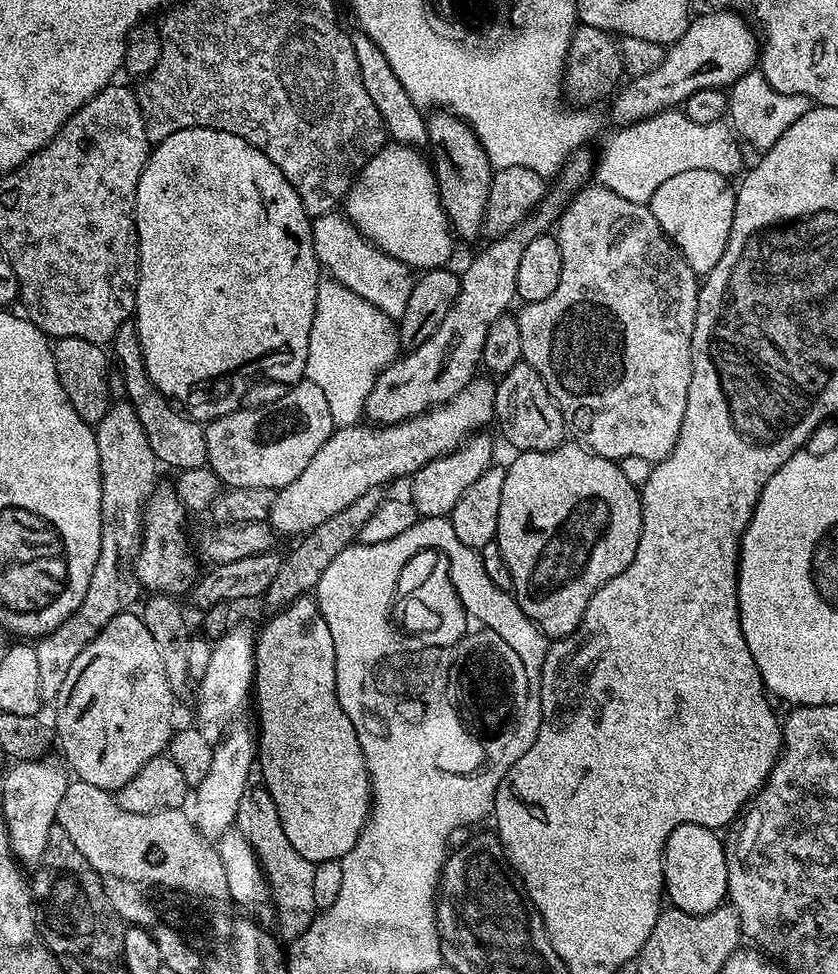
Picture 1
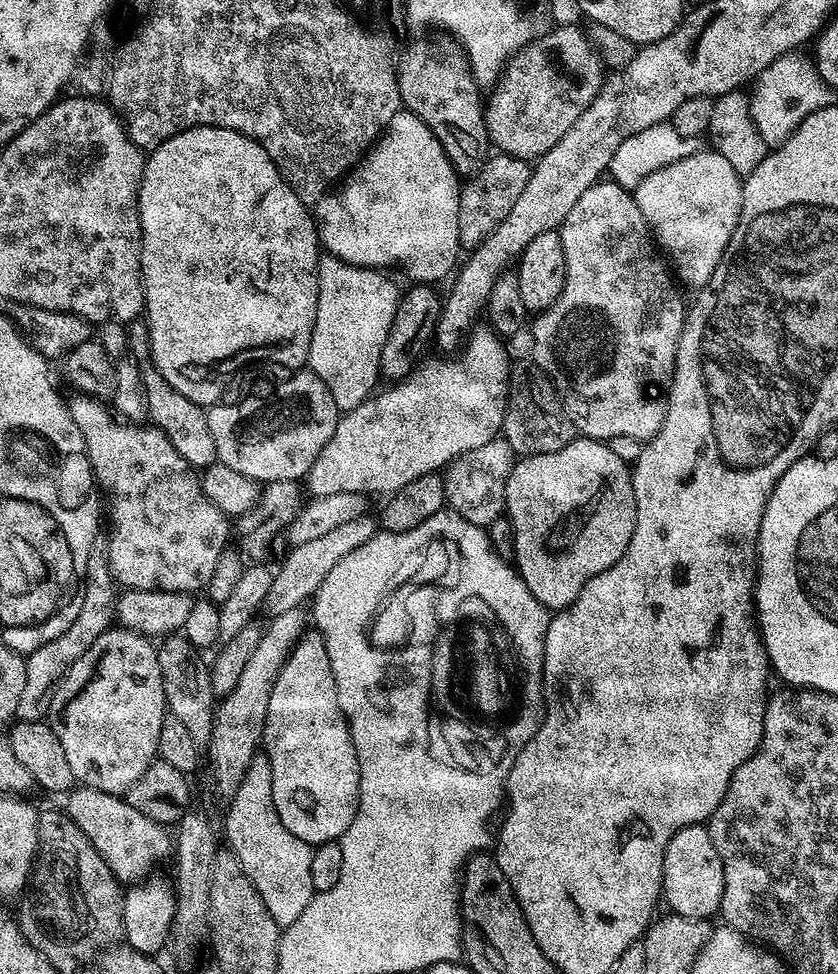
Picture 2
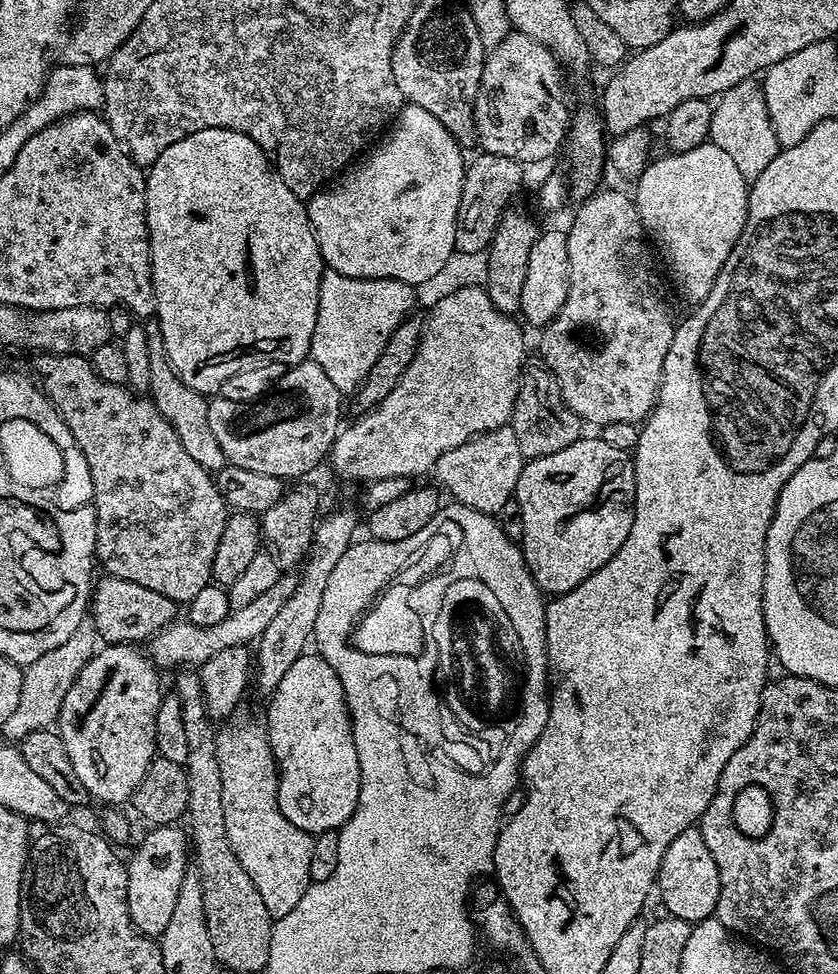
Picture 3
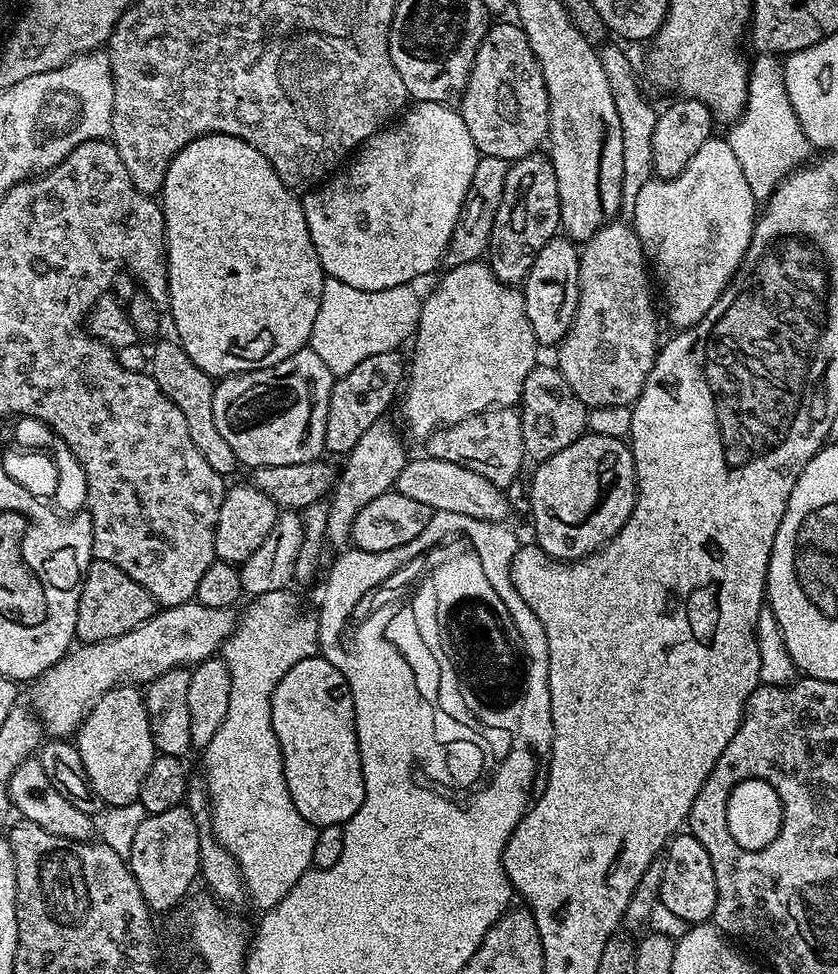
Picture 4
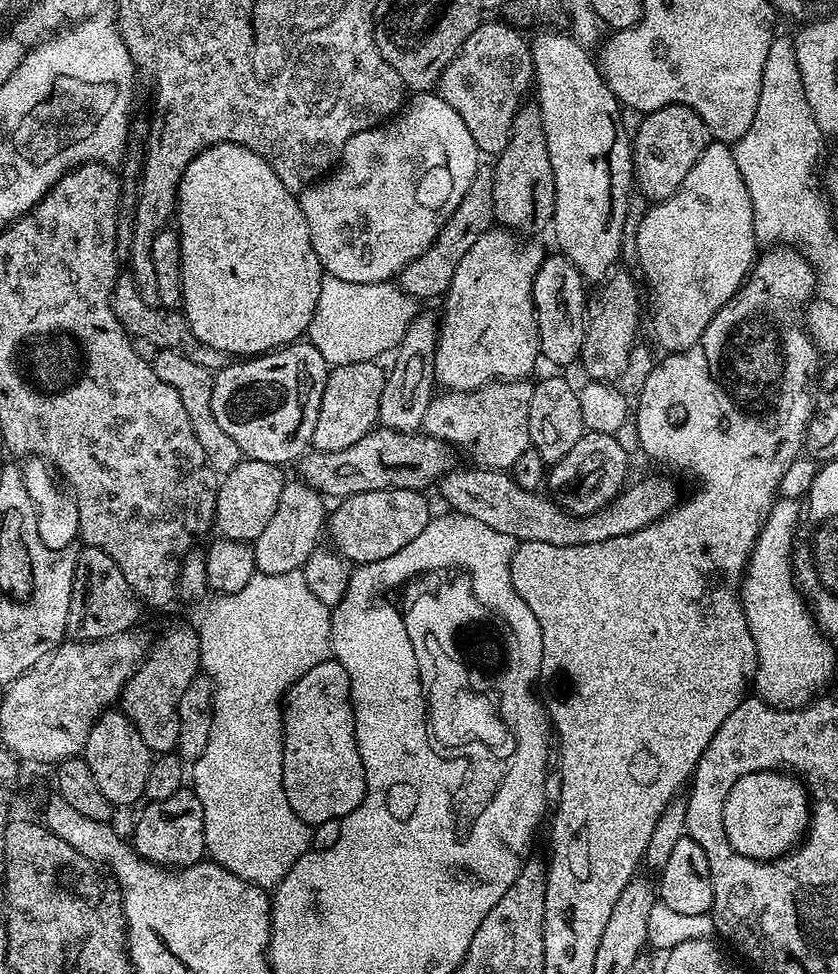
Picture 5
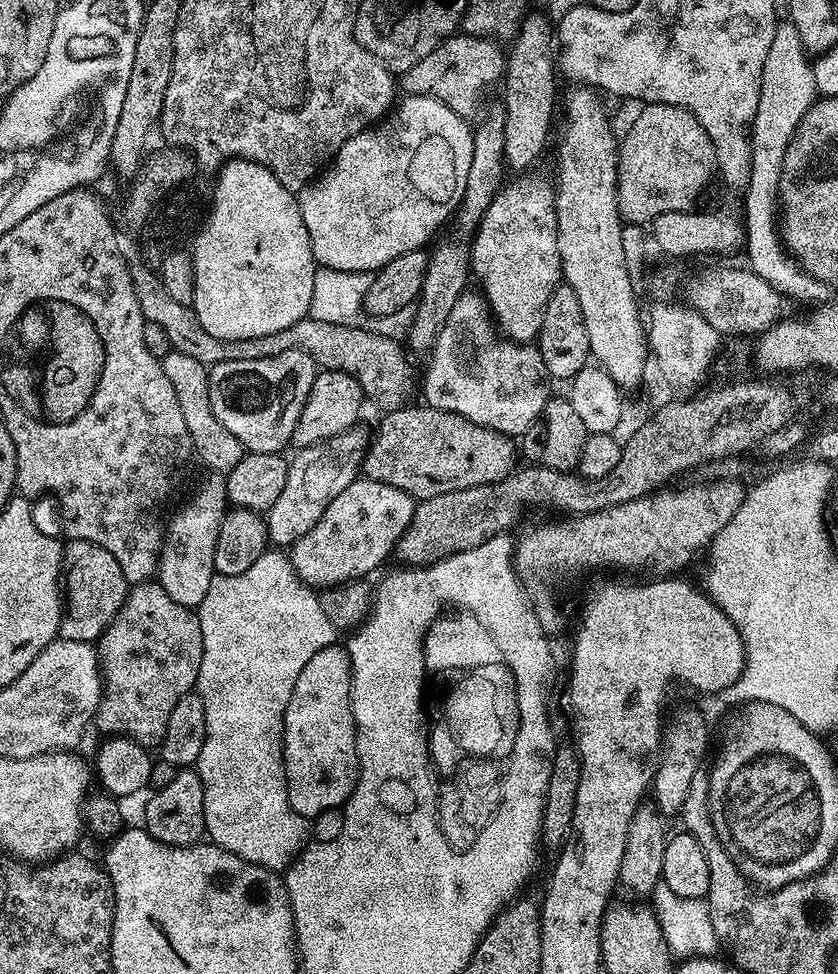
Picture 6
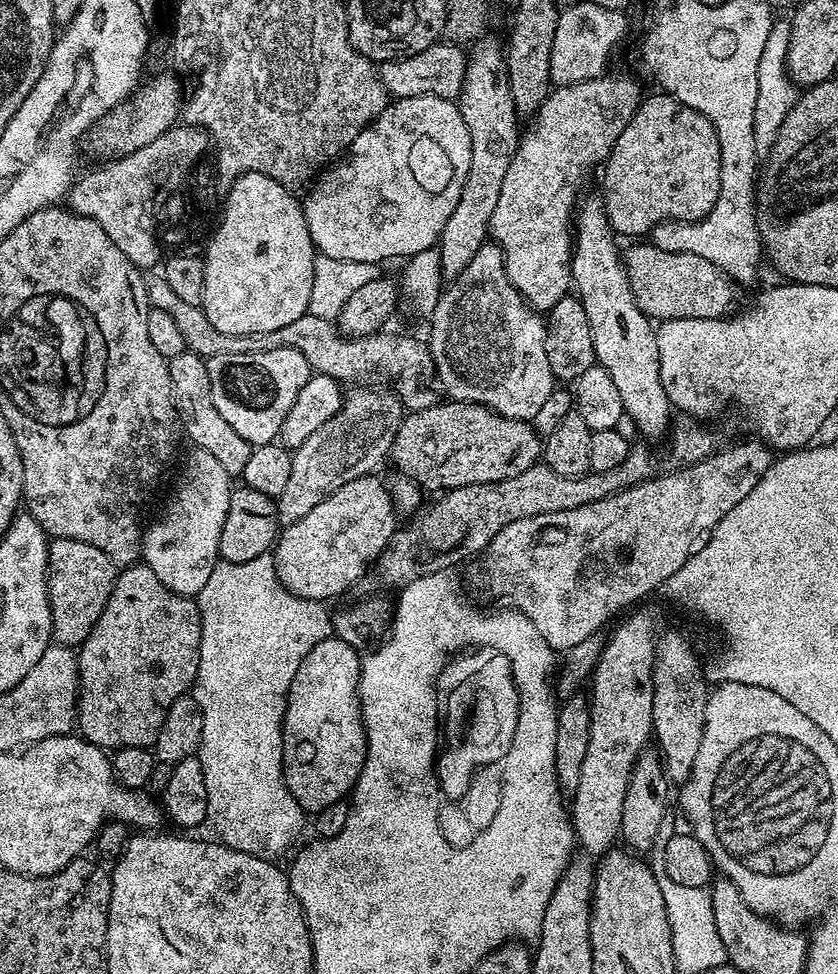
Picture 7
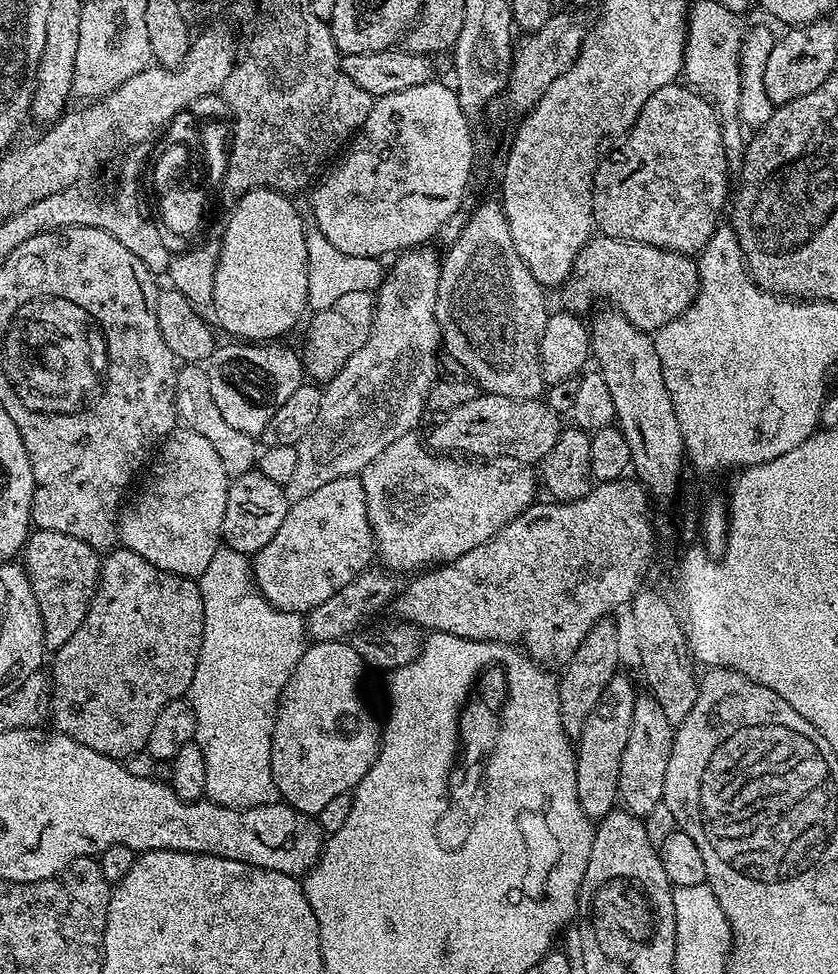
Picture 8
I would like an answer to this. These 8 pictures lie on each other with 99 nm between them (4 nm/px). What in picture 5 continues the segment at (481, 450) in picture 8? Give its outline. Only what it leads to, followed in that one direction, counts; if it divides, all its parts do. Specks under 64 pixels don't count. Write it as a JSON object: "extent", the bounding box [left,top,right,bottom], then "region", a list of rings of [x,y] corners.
{"extent":[298,430,454,498],"region":[[[373,430],[358,438],[354,446],[346,446],[346,450],[325,453],[315,450],[305,452],[298,461],[299,479],[328,498],[331,496],[343,498],[387,488],[428,490],[428,487],[431,484],[433,487],[445,472],[453,471],[452,455],[454,455],[453,449],[433,436]]]}

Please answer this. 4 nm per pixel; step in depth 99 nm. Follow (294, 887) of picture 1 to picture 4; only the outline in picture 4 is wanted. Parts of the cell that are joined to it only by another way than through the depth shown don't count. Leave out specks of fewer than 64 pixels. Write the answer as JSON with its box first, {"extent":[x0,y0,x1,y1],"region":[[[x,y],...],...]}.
{"extent":[202,589,320,910],"region":[[[284,589],[255,597],[250,602],[248,613],[239,617],[236,631],[224,643],[222,659],[228,663],[232,679],[230,710],[226,710],[226,718],[222,726],[218,726],[218,734],[210,738],[202,752],[204,768],[208,771],[206,791],[210,801],[210,830],[223,848],[229,850],[239,862],[247,895],[250,900],[252,896],[260,910],[275,908],[282,898],[286,898],[286,894],[290,894],[298,878],[309,871],[318,834],[316,826],[298,814],[290,798],[284,776],[284,759],[273,726],[272,696],[278,682],[285,676],[286,670],[303,658],[317,655],[320,650],[319,621],[313,615],[300,614],[300,604],[291,592]]]}

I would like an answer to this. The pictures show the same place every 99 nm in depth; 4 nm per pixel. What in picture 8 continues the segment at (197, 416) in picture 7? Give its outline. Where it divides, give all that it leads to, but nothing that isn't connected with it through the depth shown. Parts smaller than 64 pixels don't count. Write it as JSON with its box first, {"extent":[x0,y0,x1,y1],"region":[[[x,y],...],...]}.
{"extent":[176,362,257,478],"region":[[[188,362],[177,367],[176,414],[183,427],[189,428],[194,434],[202,434],[202,438],[206,438],[206,442],[210,442],[210,446],[214,446],[214,451],[222,462],[222,470],[226,470],[226,474],[230,478],[251,472],[257,467],[257,437],[246,434],[242,430],[234,430],[234,426],[230,426],[230,422],[226,422],[226,418],[222,418],[222,410],[218,410],[218,406],[210,394],[208,369],[203,363]]]}

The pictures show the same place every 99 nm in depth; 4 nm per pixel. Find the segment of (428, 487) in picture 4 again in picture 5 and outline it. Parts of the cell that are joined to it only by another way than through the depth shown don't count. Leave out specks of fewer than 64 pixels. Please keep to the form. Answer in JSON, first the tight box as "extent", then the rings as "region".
{"extent":[438,466,678,546],"region":[[[468,466],[472,468],[460,468],[445,472],[438,481],[440,496],[449,504],[449,509],[455,510],[461,516],[469,516],[486,526],[490,530],[498,530],[502,534],[510,534],[515,540],[529,540],[530,542],[550,542],[554,546],[578,546],[590,542],[606,542],[610,538],[618,538],[654,522],[659,516],[665,516],[668,511],[676,507],[678,497],[676,488],[664,476],[648,476],[637,484],[629,483],[624,491],[616,499],[589,516],[580,516],[565,510],[555,499],[547,495],[540,496],[539,491],[524,490],[518,486],[507,471],[494,468],[482,468],[479,466]]]}

